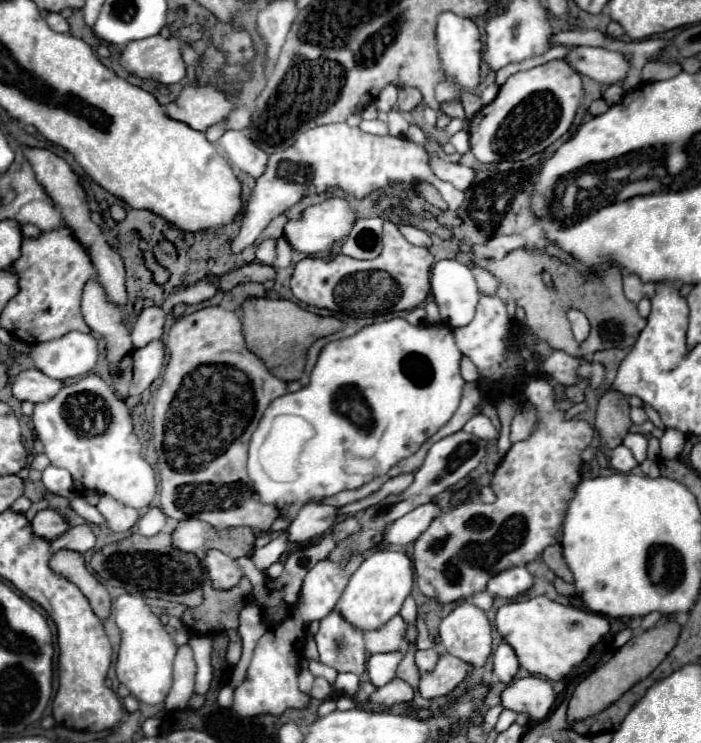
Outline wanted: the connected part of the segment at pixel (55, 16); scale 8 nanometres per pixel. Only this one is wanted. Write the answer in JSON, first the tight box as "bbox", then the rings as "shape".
{"bbox":[46,13,68,33],"shape":[[[48,13],[46,23],[50,25],[50,29],[54,29],[58,33],[66,33],[68,31],[68,23],[66,23],[66,19],[60,13]]]}

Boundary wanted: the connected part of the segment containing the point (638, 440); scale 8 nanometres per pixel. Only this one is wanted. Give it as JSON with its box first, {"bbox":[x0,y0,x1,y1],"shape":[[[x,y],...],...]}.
{"bbox":[624,433,648,463],"shape":[[[628,433],[628,435],[624,437],[624,445],[632,451],[632,455],[634,455],[634,459],[636,459],[638,463],[642,463],[642,461],[646,459],[648,441],[646,441],[644,435],[640,435],[640,433]]]}

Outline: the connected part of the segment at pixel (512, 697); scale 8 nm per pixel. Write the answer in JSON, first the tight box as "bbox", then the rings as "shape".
{"bbox":[500,675,554,721],"shape":[[[530,675],[524,679],[516,679],[510,683],[502,695],[500,703],[506,709],[512,709],[516,713],[526,711],[530,719],[540,721],[548,715],[552,703],[554,703],[554,689],[548,679]]]}

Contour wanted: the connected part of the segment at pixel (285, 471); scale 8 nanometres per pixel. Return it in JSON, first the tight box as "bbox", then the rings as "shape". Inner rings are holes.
{"bbox":[248,317,464,521],"shape":[[[402,317],[366,325],[352,337],[330,341],[318,357],[318,363],[310,375],[310,385],[296,393],[286,393],[274,399],[250,439],[248,475],[254,481],[260,501],[278,505],[284,517],[292,521],[306,503],[336,495],[344,489],[358,489],[370,479],[388,473],[398,461],[414,455],[424,441],[428,441],[442,425],[450,421],[460,405],[464,389],[460,359],[462,353],[454,343],[454,329],[450,329],[450,325],[410,325]],[[284,413],[304,417],[314,427],[314,437],[308,439],[308,451],[288,451],[284,453],[286,461],[264,463],[264,457],[260,455],[264,437],[270,433],[272,419]],[[350,451],[358,451],[358,473],[350,473],[354,471],[350,469],[354,467]]]}

